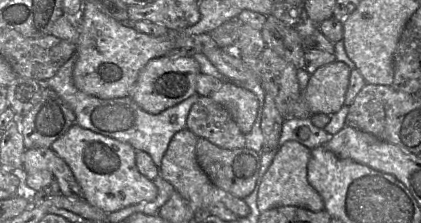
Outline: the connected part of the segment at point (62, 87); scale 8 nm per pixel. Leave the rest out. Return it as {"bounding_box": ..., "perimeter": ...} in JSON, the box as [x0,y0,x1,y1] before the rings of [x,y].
{"bounding_box":[37,53,197,169],"perimeter":[[[75,53],[64,63],[57,73],[50,79],[37,81],[42,87],[54,90],[67,104],[76,117],[76,124],[80,127],[98,133],[100,135],[116,139],[131,145],[136,151],[148,153],[158,169],[167,150],[170,140],[178,131],[187,128],[187,117],[191,107],[197,101],[196,93],[186,100],[170,107],[159,114],[151,114],[142,110],[130,96],[100,99],[87,95],[76,88],[72,78]]]}

